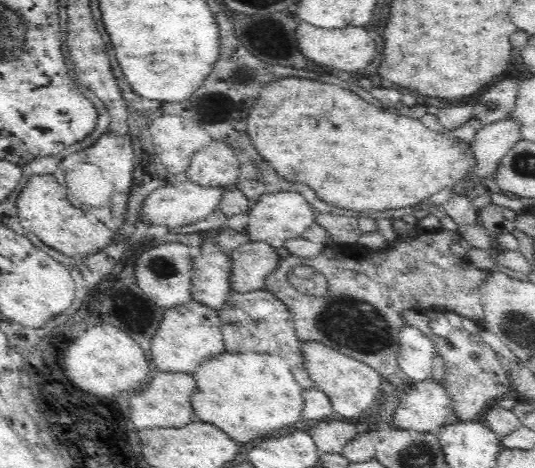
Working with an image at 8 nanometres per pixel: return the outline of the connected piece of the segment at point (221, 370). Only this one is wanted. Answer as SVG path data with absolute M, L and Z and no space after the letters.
M223 353L203 361L193 373L197 387L191 395L194 414L205 423L213 423L223 429L233 441L247 443L253 439L266 437L269 433L302 423L304 405L301 386L294 380L293 372L283 358L273 354L262 353Z

